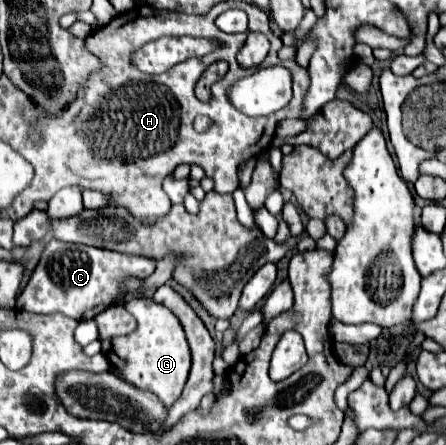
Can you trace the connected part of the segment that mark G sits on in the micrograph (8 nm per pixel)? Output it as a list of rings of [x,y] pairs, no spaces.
[[[134,296],[126,302],[126,310],[138,320],[138,328],[128,336],[116,336],[108,342],[102,342],[104,356],[108,362],[120,370],[122,380],[130,382],[140,390],[154,392],[168,408],[180,398],[190,372],[190,348],[184,336],[184,330],[162,304],[154,304],[152,298]]]

